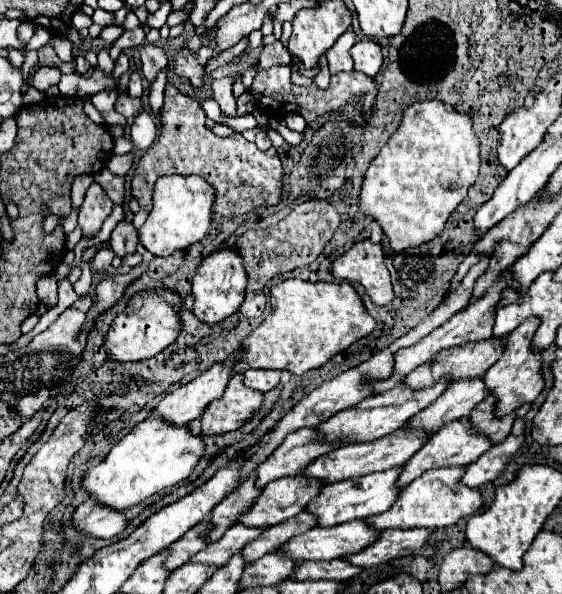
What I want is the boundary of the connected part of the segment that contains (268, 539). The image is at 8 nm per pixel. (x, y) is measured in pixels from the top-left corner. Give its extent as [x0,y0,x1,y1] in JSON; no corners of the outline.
[241,511,317,563]

